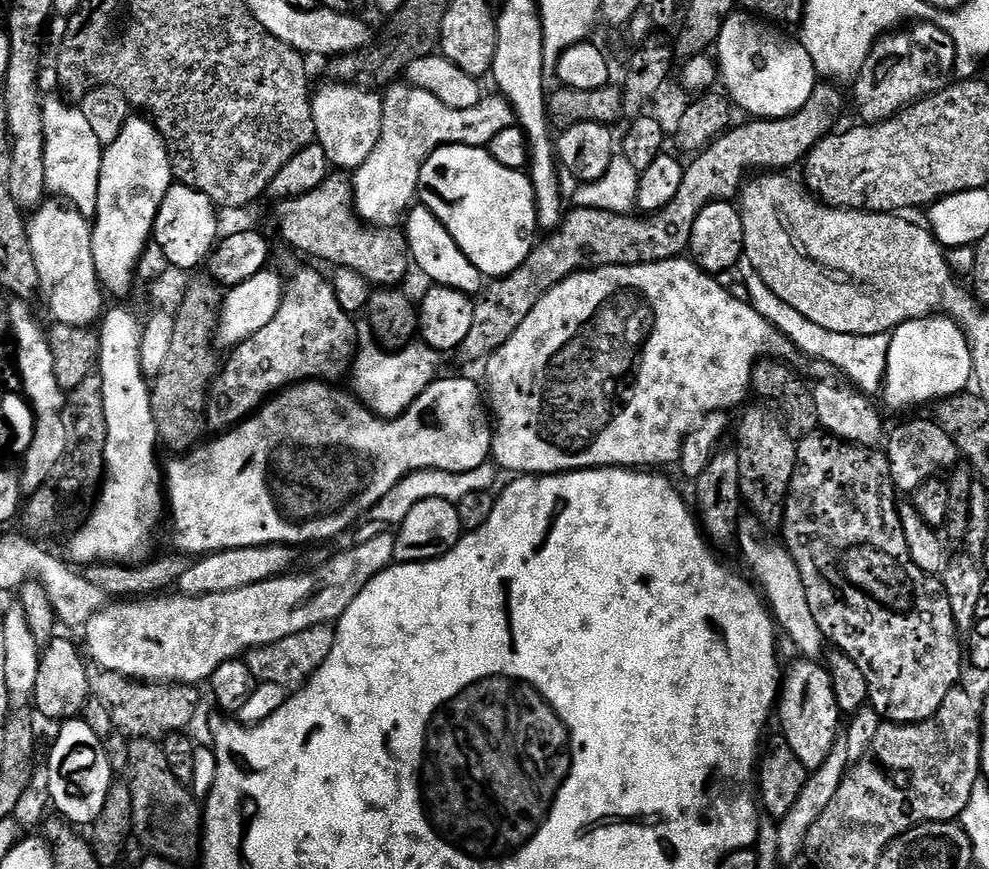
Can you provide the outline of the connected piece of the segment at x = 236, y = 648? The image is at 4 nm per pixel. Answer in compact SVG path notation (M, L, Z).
M380 530L377 536L362 541L357 548L336 552L323 567L313 567L301 576L285 574L220 594L156 594L151 598L124 598L119 602L105 603L103 610L83 625L84 640L93 658L101 664L99 667L105 671L117 672L120 676L141 682L203 685L203 680L204 683L211 681L220 666L243 657L254 648L264 648L319 624L339 621L368 583L382 570L391 568L396 560L396 536L388 532L391 531Z

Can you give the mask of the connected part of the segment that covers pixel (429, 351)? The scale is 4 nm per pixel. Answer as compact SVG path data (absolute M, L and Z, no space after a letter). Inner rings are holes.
M414 342L397 350L376 348L366 348L355 357L352 375L356 378L356 390L377 415L384 419L396 419L435 380L440 356L435 349L422 342Z

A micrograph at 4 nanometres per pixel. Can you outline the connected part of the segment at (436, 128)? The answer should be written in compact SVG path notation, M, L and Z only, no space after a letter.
M397 82L389 85L383 95L383 126L379 144L374 148L366 163L355 169L353 181L353 200L356 213L365 223L373 227L395 227L411 209L415 196L420 189L421 170L438 148L446 144L469 145L472 148L487 147L491 141L512 124L511 119L498 118L499 114L509 113L509 105L499 100L492 100L486 106L470 110L454 110L440 98L425 88L420 88L408 82Z

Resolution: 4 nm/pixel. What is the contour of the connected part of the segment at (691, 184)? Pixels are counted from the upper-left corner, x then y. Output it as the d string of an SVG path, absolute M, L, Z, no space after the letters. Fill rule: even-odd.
M817 83L816 89L812 91L806 102L806 106L802 106L802 110L798 110L792 116L782 116L779 120L752 118L747 121L749 124L738 125L739 123L737 123L735 126L728 128L723 135L717 136L710 145L695 157L697 160L692 165L689 163L685 167L682 184L677 194L660 212L626 214L607 212L602 209L573 207L567 213L566 222L562 223L547 237L549 240L541 239L533 247L531 254L526 258L526 262L522 262L522 266L518 266L518 270L512 271L508 276L491 281L485 287L484 293L477 299L474 324L461 344L460 354L470 362L487 359L509 340L514 331L518 330L518 326L522 326L522 322L526 322L526 314L530 314L530 310L534 310L534 306L538 306L540 299L549 290L558 286L558 282L562 282L567 276L572 276L581 271L585 266L591 264L596 266L605 264L653 264L654 262L683 257L691 249L694 222L698 222L698 214L702 214L705 206L712 203L713 200L731 201L733 199L732 195L735 192L737 195L743 189L746 183L744 175L747 172L754 171L755 168L760 168L758 170L792 170L790 168L794 167L796 163L799 165L819 140L833 135L834 129L837 127L835 124L839 122L840 115L844 112L844 96L832 84L835 83Z

